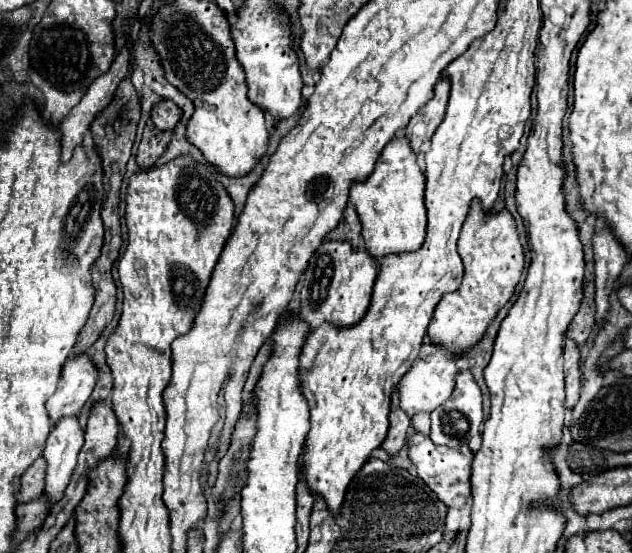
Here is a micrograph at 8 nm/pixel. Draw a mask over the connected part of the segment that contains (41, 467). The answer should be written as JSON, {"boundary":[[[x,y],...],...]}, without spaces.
{"boundary":[[[37,458],[23,474],[21,478],[21,490],[17,494],[17,500],[19,504],[21,502],[29,502],[29,500],[35,500],[43,494],[43,488],[45,488],[45,470],[47,470],[47,462],[45,458]]]}

